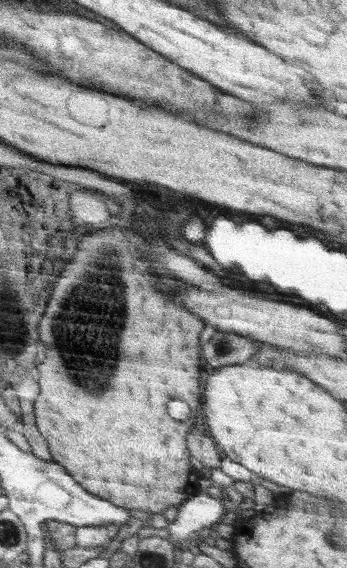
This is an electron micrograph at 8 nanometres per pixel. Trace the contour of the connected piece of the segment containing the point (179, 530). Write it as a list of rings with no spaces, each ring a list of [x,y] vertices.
[[[201,490],[196,496],[178,505],[177,509],[176,520],[170,522],[167,527],[170,532],[168,540],[174,545],[192,536],[193,532],[206,527],[214,527],[226,513],[222,501]]]

